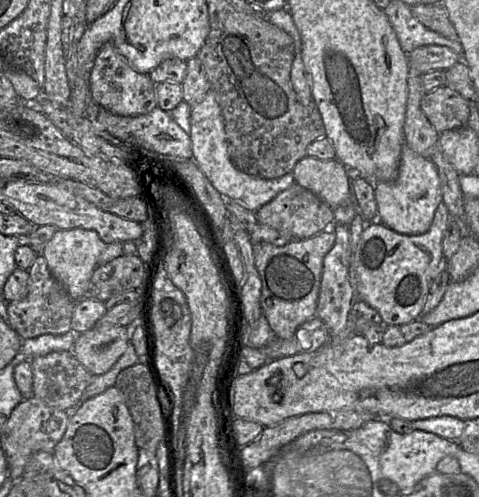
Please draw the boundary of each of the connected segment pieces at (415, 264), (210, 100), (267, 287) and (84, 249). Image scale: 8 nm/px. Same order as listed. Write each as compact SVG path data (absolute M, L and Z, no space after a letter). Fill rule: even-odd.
M442 201L435 212L430 228L423 234L404 235L387 227L379 220L368 222L363 229L359 244L354 252L359 297L379 313L384 326L407 324L422 315L433 279L446 268L443 239L448 217L448 208Z
M209 90L203 101L193 108L182 101L170 113L179 127L189 135L193 159L227 201L236 201L255 213L295 183L292 172L275 179L263 179L245 174L234 166L228 155L223 116L212 90Z
M323 231L281 247L265 242L253 244L254 264L262 283L261 309L276 337L290 339L299 326L316 316L323 260L335 240L334 232Z
M58 229L39 254L44 257L52 276L67 290L70 297L78 302L84 298L90 278L105 246L98 234L92 230Z

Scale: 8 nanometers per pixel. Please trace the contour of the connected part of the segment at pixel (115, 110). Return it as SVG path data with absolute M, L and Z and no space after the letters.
M106 42L99 50L90 73L91 98L106 111L118 116L137 116L157 107L156 83L148 74L138 72L116 45Z

